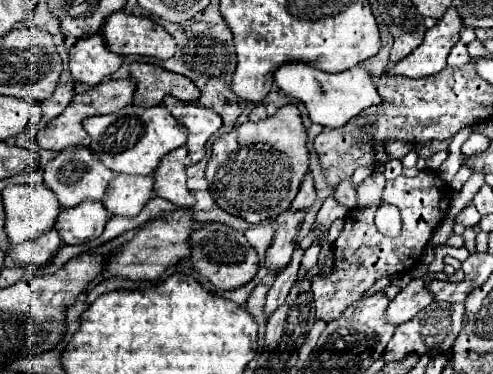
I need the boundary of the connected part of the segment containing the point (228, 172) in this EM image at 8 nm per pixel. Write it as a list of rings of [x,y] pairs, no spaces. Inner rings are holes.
[[[284,105],[264,121],[248,121],[218,137],[206,167],[206,181],[220,209],[250,223],[260,223],[290,209],[306,171],[308,149],[300,111],[296,105]]]

